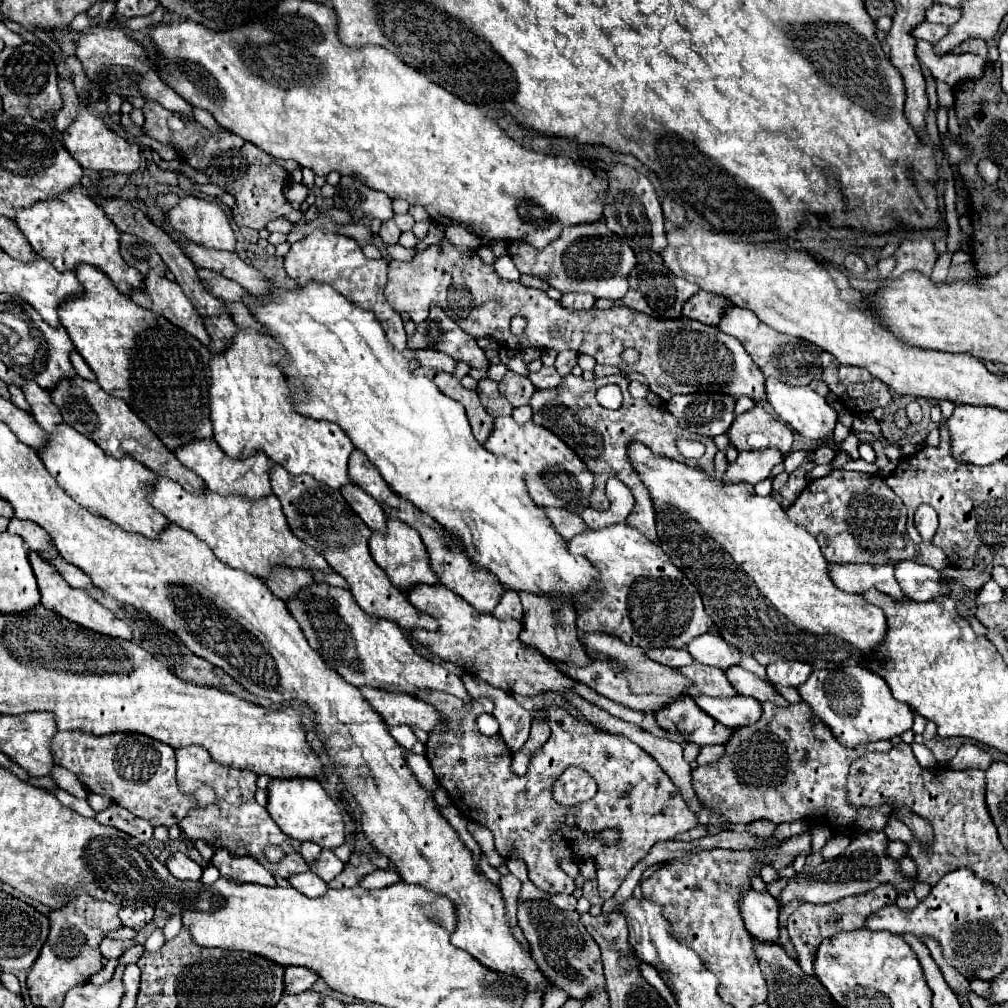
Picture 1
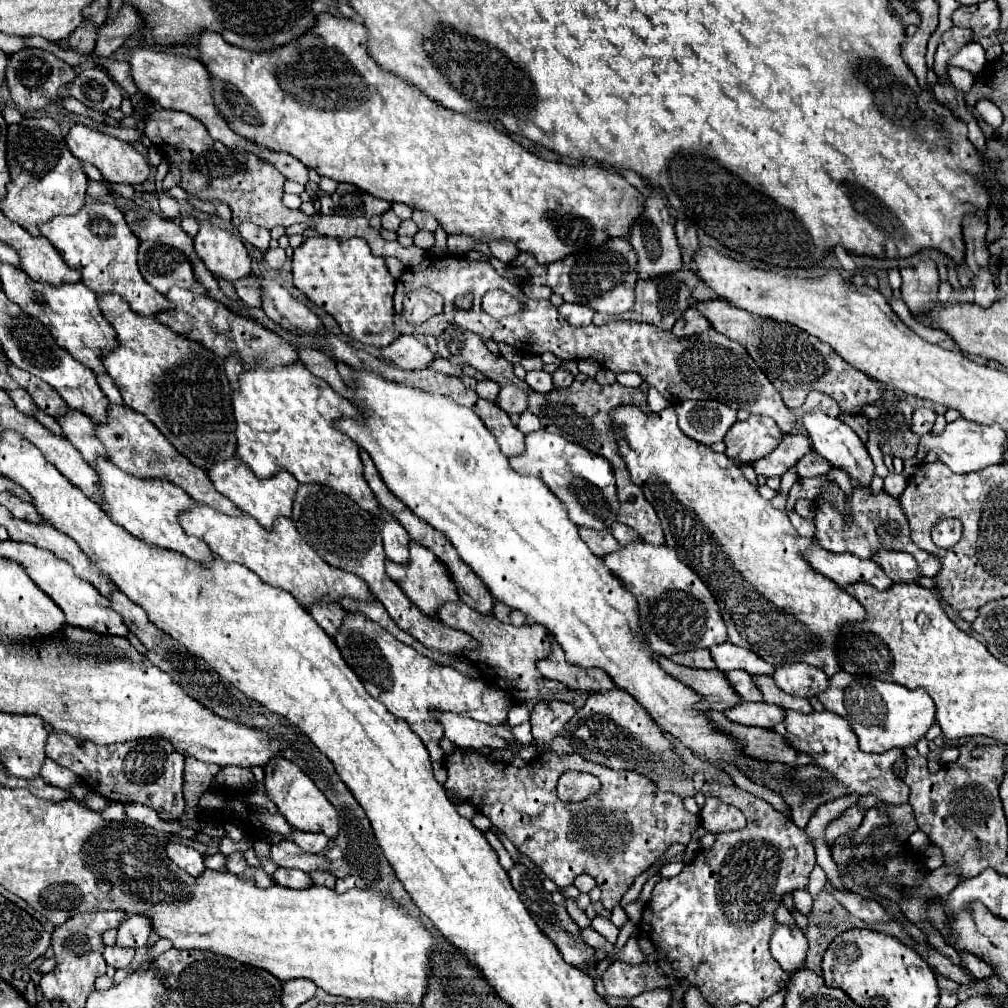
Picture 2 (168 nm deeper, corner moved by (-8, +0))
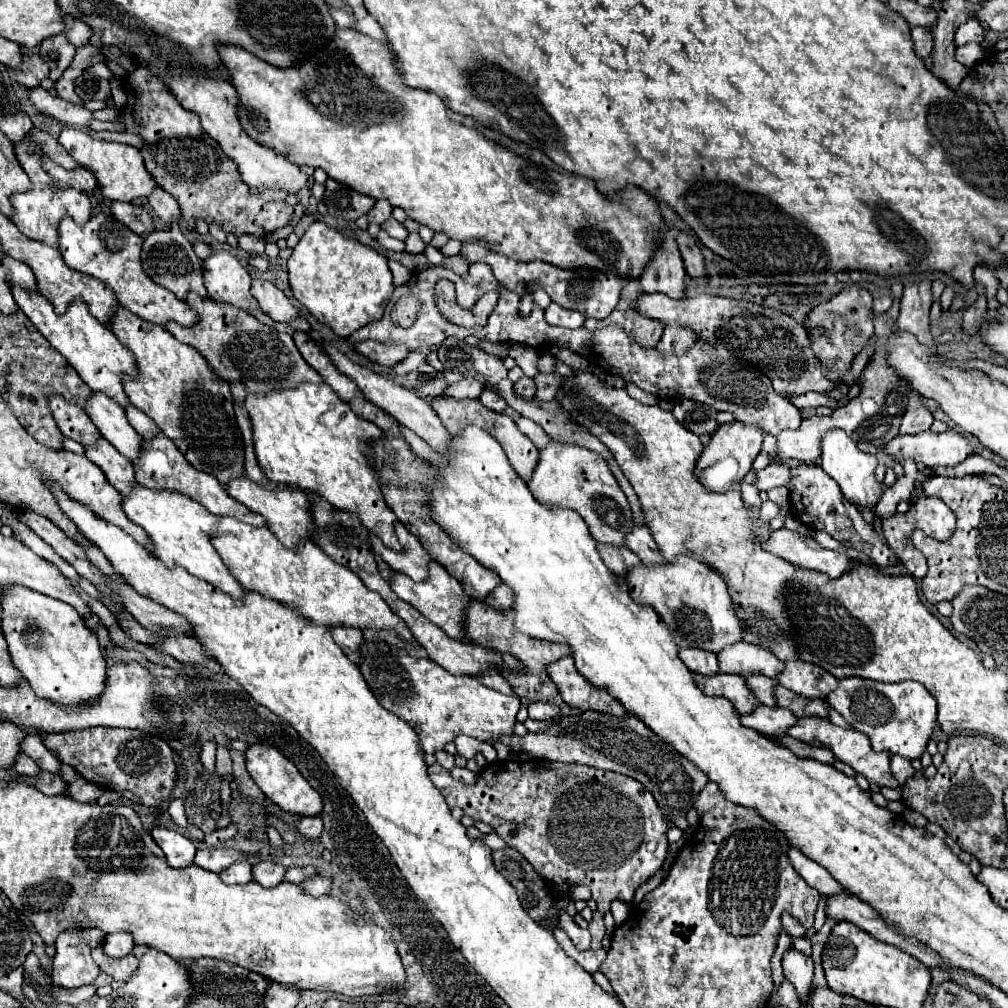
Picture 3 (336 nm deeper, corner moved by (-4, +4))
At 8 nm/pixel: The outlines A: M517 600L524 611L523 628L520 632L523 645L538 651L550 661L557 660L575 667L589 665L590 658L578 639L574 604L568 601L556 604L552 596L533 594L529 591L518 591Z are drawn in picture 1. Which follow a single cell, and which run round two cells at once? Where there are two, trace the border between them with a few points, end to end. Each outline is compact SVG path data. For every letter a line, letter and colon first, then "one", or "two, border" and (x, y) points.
A: one

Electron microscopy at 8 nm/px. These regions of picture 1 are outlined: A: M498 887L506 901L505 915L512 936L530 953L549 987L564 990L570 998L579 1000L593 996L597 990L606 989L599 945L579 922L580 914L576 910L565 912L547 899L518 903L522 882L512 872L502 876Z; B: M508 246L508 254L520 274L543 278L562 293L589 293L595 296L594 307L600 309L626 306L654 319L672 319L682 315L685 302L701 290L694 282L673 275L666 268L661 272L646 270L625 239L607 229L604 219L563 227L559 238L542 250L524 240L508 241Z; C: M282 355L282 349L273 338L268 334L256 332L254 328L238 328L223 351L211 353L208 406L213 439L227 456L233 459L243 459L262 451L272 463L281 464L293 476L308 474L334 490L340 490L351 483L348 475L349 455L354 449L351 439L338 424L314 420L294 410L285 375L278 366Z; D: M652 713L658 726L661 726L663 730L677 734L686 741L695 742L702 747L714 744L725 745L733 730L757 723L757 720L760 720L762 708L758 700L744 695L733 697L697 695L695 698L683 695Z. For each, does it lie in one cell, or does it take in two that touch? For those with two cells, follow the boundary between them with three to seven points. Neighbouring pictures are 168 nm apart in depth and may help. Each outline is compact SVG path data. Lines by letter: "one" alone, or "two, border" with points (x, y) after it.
A: two, border (518, 903), (516, 920), (528, 943), (529, 952)
B: two, border (640, 263), (628, 273), (628, 288), (622, 296), (616, 300), (608, 298), (596, 299)
C: one
D: two, border (693, 698), (694, 703), (706, 714), (732, 730)

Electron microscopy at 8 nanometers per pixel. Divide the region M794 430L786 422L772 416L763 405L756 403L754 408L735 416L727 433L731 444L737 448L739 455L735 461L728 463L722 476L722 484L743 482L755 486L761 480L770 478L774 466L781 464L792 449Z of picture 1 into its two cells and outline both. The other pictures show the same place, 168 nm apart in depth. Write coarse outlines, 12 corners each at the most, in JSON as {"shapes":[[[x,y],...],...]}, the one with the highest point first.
{"shapes":[[[760,402],[735,416],[737,451],[775,448],[786,456],[793,432]],[[775,448],[739,451],[722,484],[755,486],[770,478],[785,455]]]}

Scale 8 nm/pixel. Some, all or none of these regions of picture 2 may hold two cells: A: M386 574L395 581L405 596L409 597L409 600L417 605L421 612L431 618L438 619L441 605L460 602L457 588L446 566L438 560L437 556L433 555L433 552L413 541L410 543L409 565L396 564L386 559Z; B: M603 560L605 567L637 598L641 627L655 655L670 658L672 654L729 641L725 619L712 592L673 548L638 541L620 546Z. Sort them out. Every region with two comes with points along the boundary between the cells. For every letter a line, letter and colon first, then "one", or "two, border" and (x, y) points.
A: one
B: one

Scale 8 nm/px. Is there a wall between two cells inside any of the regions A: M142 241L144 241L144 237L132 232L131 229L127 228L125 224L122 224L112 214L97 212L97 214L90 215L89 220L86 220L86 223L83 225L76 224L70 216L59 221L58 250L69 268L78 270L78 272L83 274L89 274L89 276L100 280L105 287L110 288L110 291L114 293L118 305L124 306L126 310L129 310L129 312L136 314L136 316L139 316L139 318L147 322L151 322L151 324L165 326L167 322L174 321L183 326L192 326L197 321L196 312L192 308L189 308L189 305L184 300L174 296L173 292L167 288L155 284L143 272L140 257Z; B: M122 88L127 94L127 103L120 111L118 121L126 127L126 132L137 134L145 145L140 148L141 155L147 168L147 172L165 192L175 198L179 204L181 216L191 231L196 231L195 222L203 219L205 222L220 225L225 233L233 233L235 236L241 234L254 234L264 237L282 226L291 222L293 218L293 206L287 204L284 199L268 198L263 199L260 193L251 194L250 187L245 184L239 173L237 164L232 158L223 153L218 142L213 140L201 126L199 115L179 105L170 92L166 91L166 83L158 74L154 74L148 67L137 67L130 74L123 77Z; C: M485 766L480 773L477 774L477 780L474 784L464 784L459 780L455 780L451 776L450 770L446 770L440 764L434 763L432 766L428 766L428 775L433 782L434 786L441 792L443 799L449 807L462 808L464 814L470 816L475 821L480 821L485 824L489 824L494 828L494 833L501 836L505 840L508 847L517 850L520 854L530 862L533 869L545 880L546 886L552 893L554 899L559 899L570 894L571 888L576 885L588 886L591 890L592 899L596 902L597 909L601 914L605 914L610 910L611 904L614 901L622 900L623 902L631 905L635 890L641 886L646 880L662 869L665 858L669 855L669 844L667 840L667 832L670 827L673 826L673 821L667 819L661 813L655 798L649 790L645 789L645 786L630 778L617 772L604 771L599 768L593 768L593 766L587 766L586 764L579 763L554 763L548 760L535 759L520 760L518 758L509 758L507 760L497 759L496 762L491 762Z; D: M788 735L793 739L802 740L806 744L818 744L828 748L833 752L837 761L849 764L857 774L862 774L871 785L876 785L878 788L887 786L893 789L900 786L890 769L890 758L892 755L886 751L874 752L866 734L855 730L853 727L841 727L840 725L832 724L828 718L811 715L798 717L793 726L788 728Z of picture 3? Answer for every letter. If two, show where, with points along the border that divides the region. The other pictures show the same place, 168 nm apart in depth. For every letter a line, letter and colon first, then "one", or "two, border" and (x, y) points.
A: one
B: one
C: one
D: one

